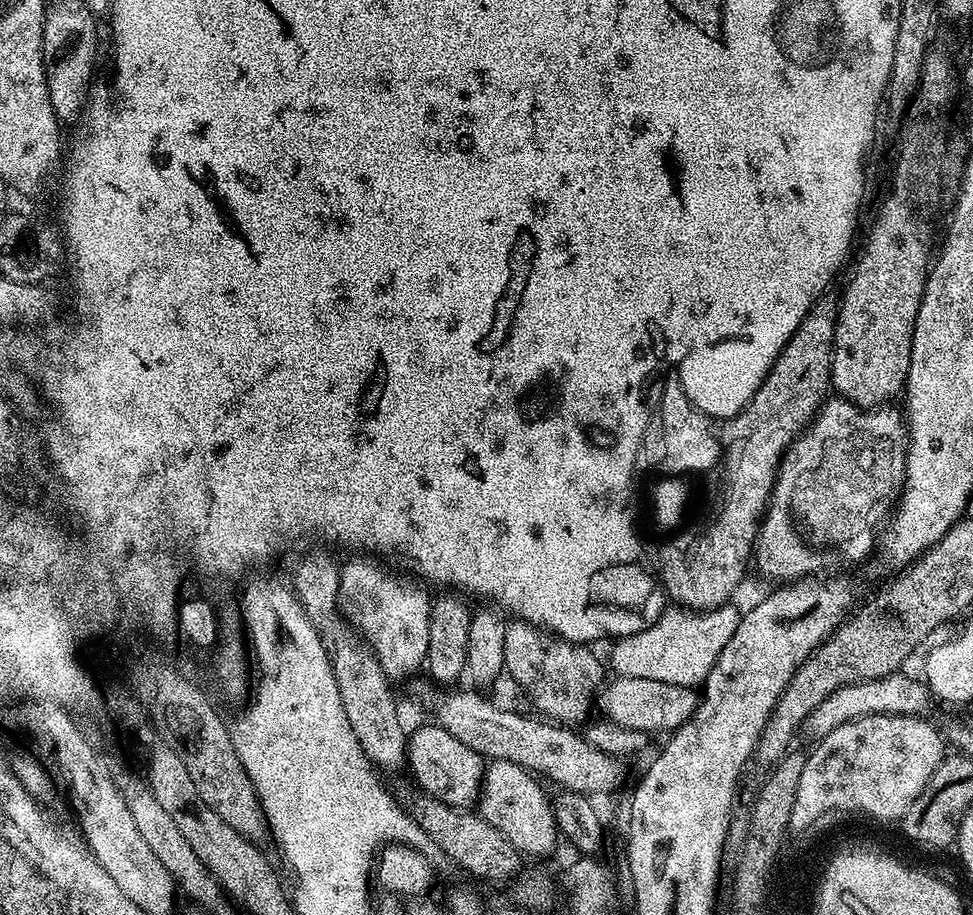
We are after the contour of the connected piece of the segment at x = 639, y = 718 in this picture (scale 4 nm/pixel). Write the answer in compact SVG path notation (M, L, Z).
M617 675L603 685L598 696L598 708L603 715L618 726L655 734L671 734L681 728L696 713L698 692L695 687L670 685L668 682L656 682L647 678L632 678Z

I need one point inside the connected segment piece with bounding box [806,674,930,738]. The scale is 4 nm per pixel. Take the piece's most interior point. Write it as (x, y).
(897, 695)

